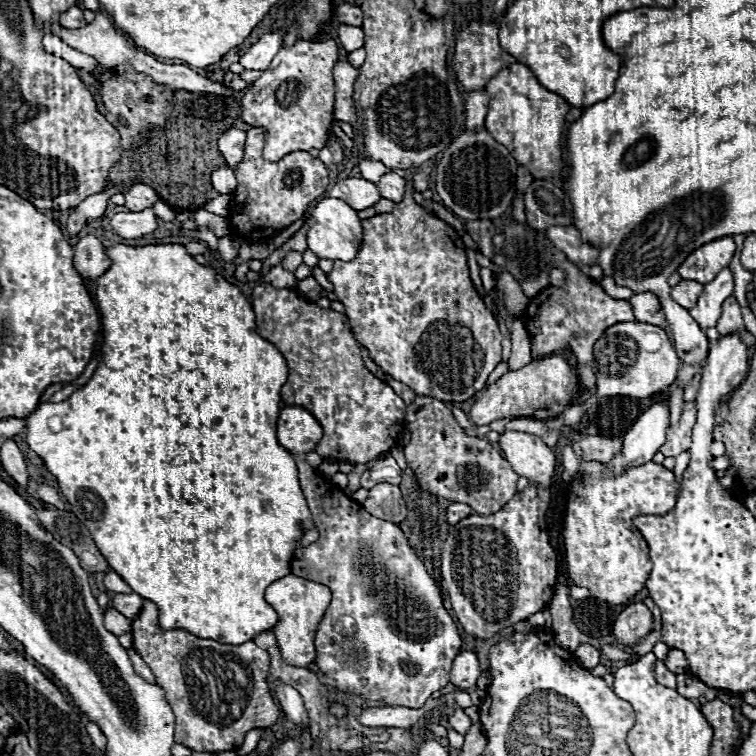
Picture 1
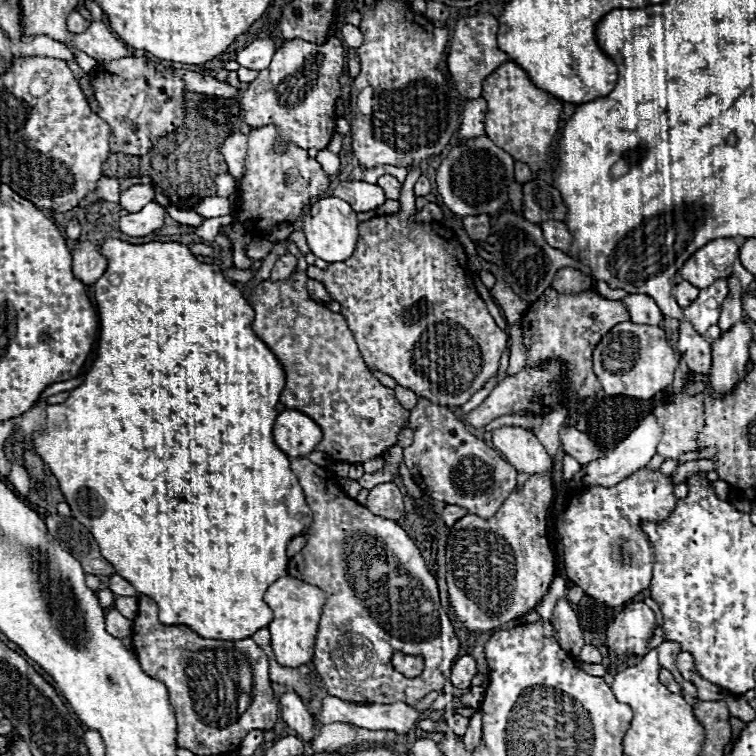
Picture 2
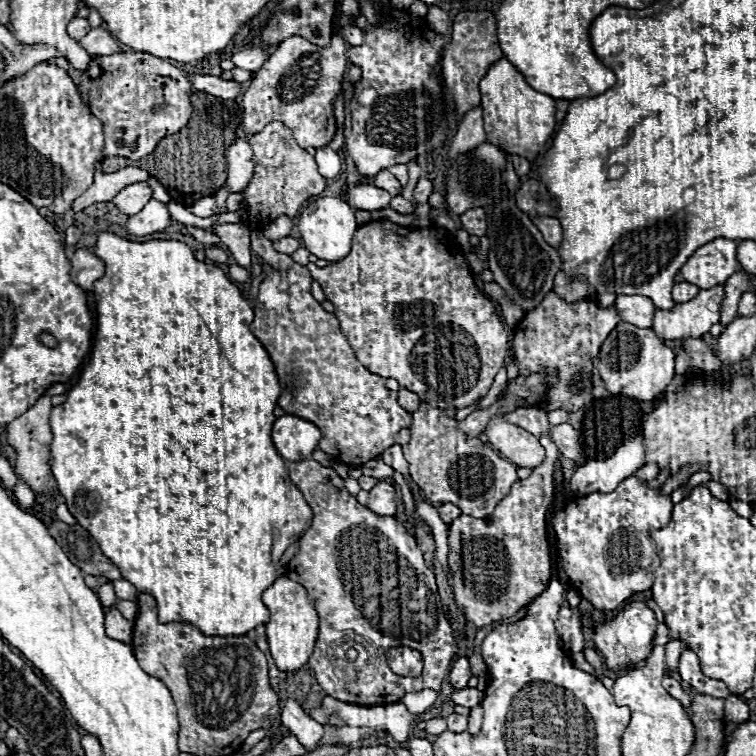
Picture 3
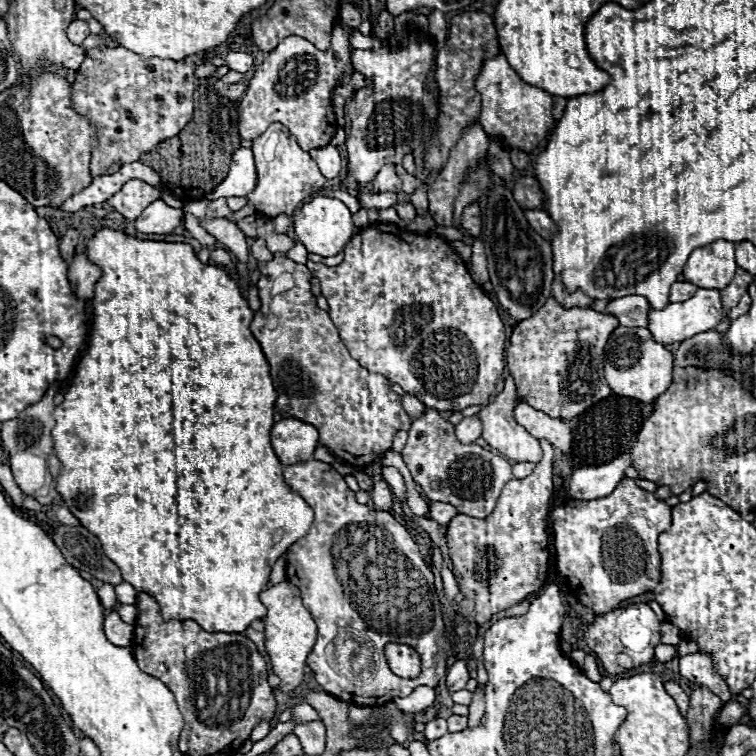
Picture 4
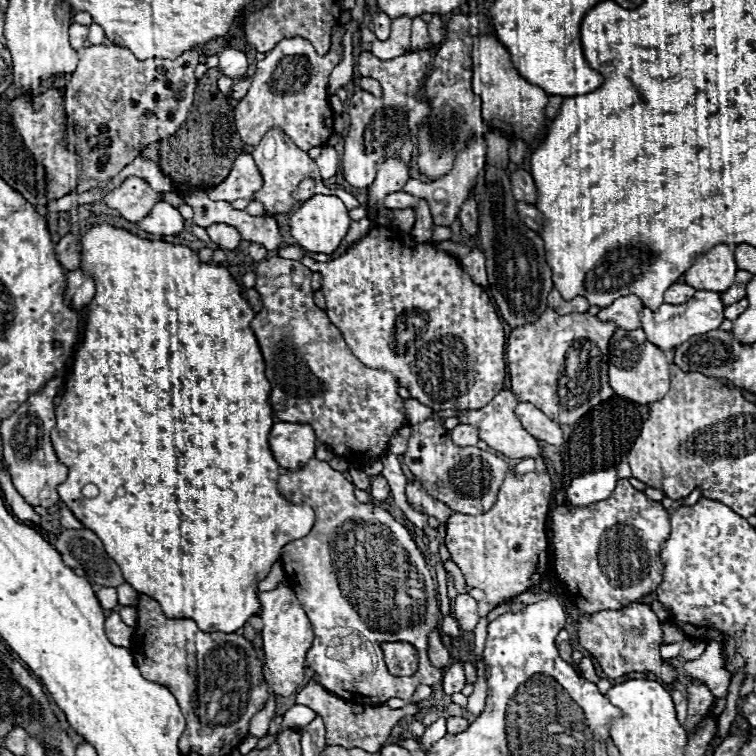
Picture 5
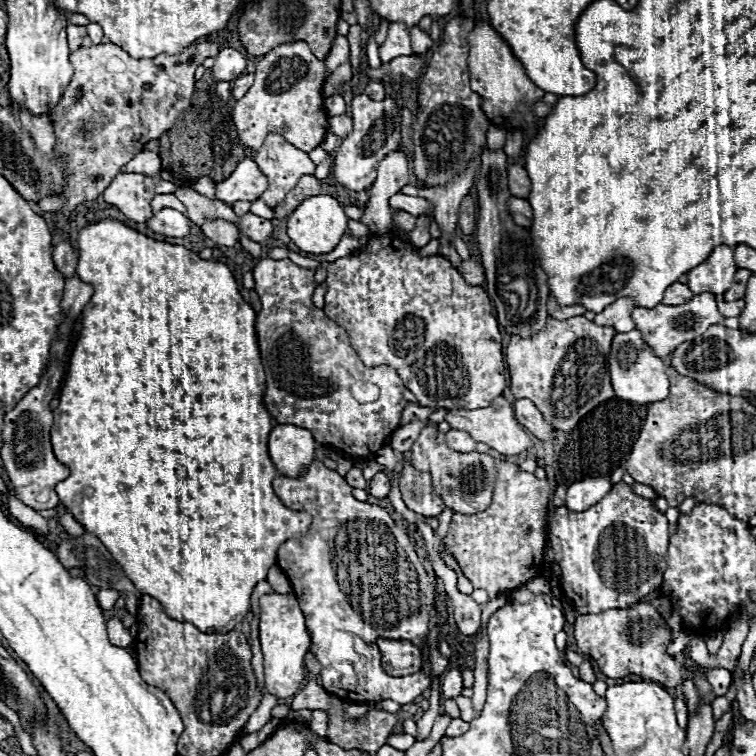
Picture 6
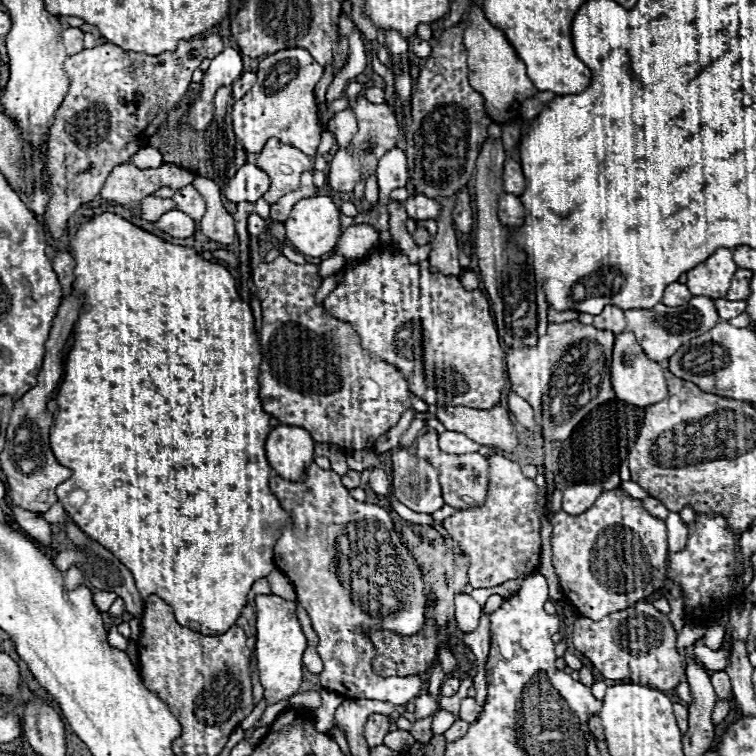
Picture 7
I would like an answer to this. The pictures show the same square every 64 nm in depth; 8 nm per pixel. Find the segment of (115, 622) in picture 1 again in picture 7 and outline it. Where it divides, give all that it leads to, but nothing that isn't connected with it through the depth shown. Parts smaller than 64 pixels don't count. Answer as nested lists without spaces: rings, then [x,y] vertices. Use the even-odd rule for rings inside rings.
[[[110,626],[110,630],[108,630],[108,642],[110,642],[110,646],[114,646],[118,650],[126,650],[126,646],[128,646],[128,638],[124,638],[118,632],[116,626]]]

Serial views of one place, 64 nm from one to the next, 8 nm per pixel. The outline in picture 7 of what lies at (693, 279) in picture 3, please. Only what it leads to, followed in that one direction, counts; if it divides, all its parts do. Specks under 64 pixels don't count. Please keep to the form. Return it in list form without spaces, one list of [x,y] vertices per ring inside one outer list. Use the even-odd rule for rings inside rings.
[[[718,248],[710,258],[688,272],[686,286],[694,296],[708,296],[712,300],[724,298],[734,270],[738,270],[738,266],[732,260],[732,250]]]

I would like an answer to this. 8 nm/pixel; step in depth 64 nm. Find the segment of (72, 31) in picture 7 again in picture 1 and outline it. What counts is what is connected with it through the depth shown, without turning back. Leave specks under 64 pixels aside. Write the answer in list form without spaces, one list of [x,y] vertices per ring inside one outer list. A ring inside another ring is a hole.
[[[76,4],[70,6],[70,10],[62,12],[62,14],[58,16],[58,22],[60,22],[64,28],[82,28],[82,26],[86,26],[84,16],[82,16],[82,10],[80,10]]]

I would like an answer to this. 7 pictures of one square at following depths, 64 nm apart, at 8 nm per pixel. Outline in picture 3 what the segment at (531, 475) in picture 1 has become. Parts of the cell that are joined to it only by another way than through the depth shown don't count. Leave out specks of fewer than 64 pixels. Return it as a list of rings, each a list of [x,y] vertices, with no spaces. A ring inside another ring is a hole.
[[[496,416],[488,422],[486,432],[484,432],[494,446],[494,450],[502,452],[514,466],[518,468],[538,468],[546,454],[544,448],[540,446],[538,438],[520,426],[508,424],[502,416]]]

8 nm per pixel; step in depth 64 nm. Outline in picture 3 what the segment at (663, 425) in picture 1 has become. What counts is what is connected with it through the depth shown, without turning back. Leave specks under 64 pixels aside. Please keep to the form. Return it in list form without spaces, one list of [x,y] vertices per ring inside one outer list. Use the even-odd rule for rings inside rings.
[[[640,432],[632,440],[624,442],[612,456],[604,460],[588,460],[586,464],[582,464],[574,472],[570,488],[578,496],[586,496],[592,492],[610,492],[644,464],[646,436]]]

